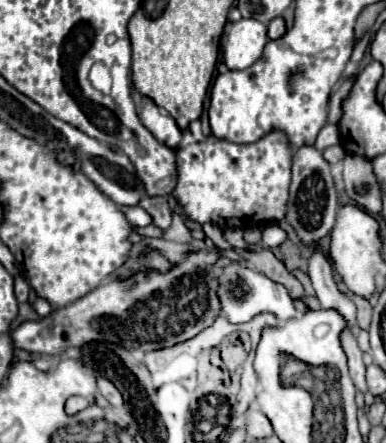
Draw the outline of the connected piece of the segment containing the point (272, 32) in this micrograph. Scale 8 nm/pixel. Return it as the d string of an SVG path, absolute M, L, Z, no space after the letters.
M277 17L269 23L269 37L271 39L279 39L285 35L285 19L283 17Z

